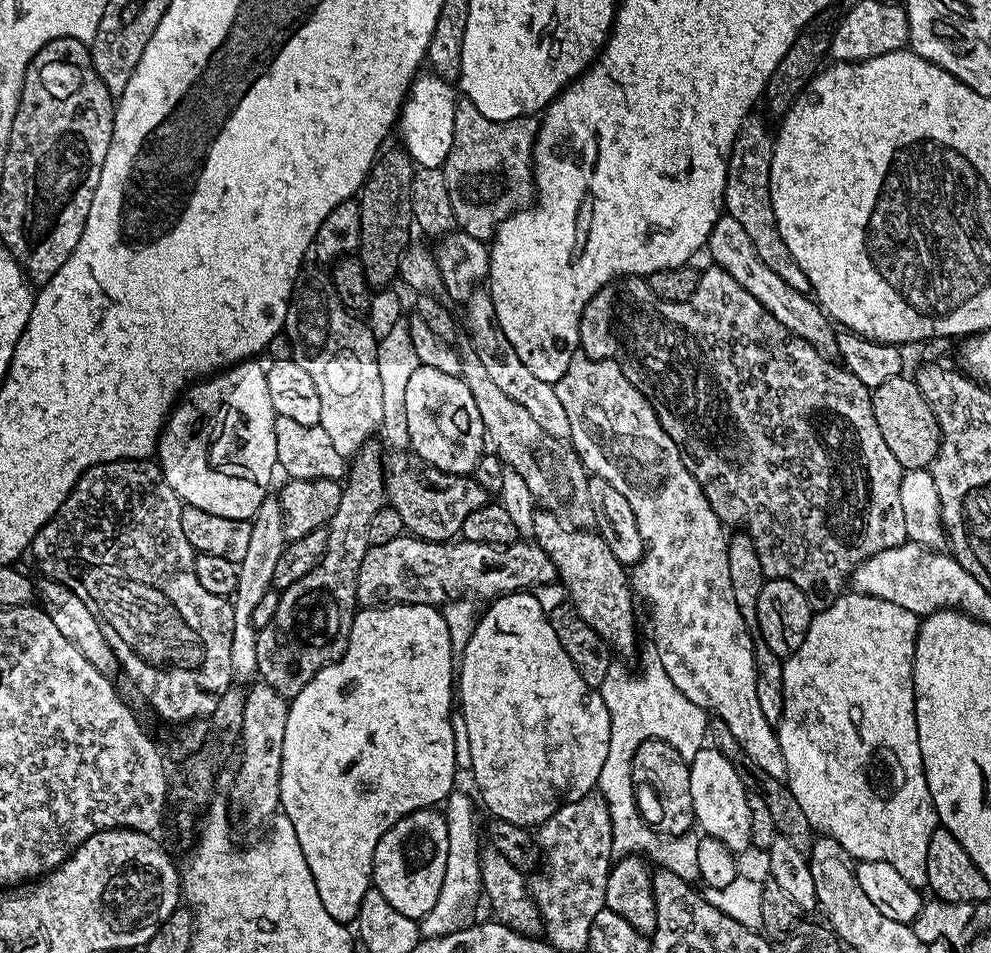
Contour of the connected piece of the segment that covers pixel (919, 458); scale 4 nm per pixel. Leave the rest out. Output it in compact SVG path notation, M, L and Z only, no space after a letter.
M908 374L886 378L886 382L871 389L871 393L874 422L878 422L878 430L886 446L890 446L890 454L898 458L901 468L905 470L928 468L936 461L940 449L940 427L930 402L926 402L922 390L918 390L915 379Z

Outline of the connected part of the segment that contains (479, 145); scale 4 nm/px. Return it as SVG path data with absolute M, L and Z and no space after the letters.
M457 99L454 134L443 170L459 231L470 234L470 238L491 241L502 221L533 203L537 191L532 151L539 129L540 120L536 116L491 120L474 102Z

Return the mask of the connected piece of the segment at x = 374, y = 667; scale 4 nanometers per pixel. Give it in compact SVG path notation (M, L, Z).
M385 604L383 606L361 607L357 611L356 617L352 619L352 629L348 635L348 645L344 651L343 658L337 660L335 664L318 670L318 674L314 674L314 678L310 678L310 682L306 682L306 686L302 686L300 693L297 696L291 697L288 705L286 738L282 738L280 808L283 815L288 816L290 823L294 825L294 834L298 834L298 846L302 846L302 855L306 858L306 866L310 866L310 874L314 878L314 886L318 886L318 898L322 898L322 906L326 906L326 914L330 914L330 918L334 918L339 924L347 925L349 922L355 921L357 914L360 913L362 898L367 894L369 888L373 887L372 863L374 862L374 850L378 846L382 834L386 834L386 830L390 830L390 826L394 826L403 816L410 814L414 810L443 805L444 801L448 799L449 794L454 790L455 784L452 784L456 780L456 732L452 729L452 712L454 716L454 653L452 651L452 643L450 642L450 630L446 626L447 618L447 615L439 607L431 604Z

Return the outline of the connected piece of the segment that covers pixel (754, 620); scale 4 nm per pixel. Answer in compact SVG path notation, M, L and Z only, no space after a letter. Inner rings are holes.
M746 534L731 537L728 540L728 561L730 562L730 586L734 586L734 598L738 602L738 610L742 610L742 618L750 630L752 645L756 647L756 689L758 690L758 706L762 706L762 714L772 725L780 723L780 715L784 709L784 665L781 657L774 655L766 647L766 638L762 638L762 626L758 626L758 594L762 594L762 586L766 579L762 570L762 562L758 562L758 550L754 550L752 539Z

